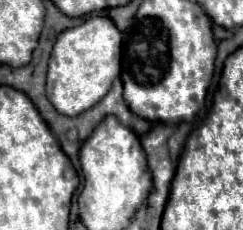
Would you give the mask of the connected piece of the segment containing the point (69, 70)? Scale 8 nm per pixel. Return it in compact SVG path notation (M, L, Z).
M92 16L76 28L64 30L52 50L48 66L48 100L60 114L78 116L98 104L121 74L122 34L106 16Z

